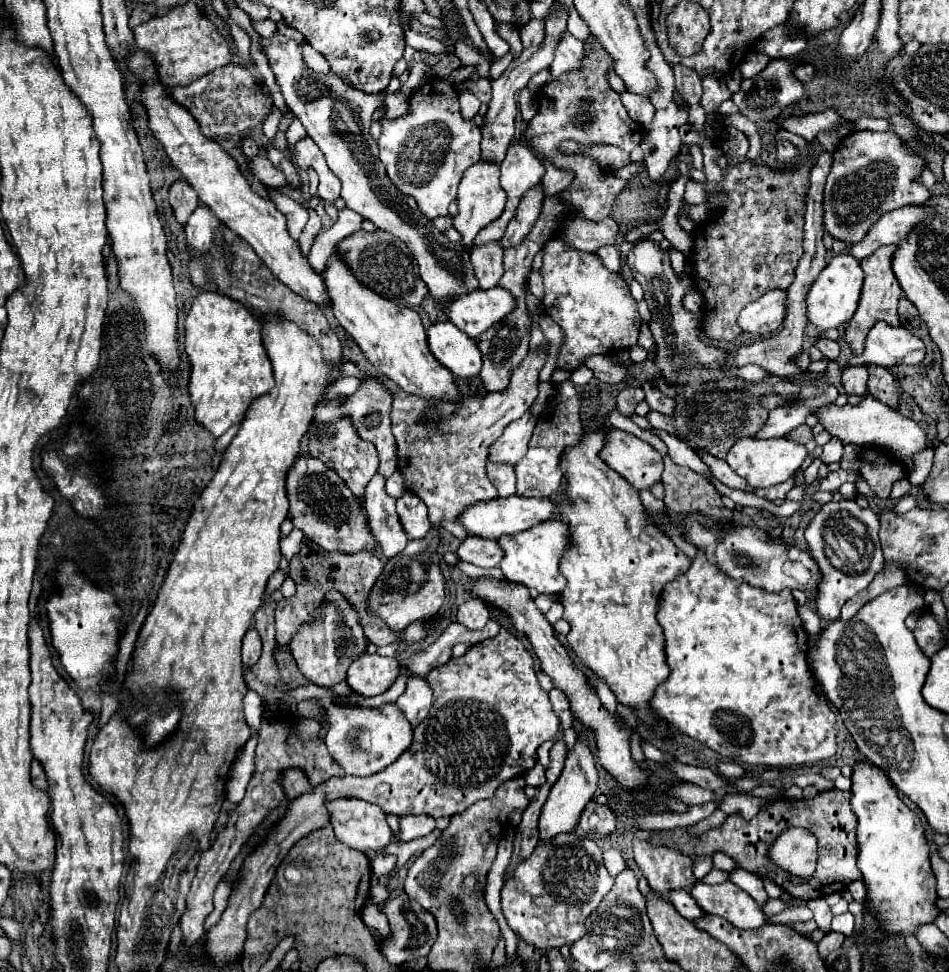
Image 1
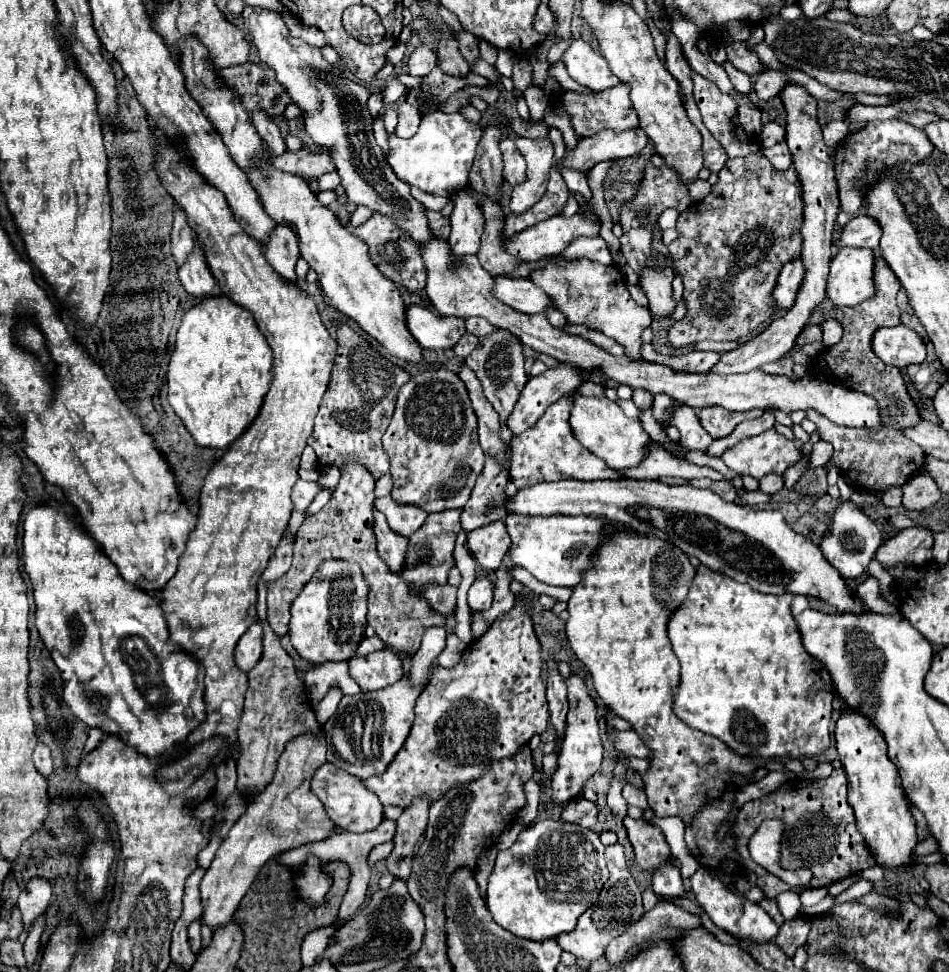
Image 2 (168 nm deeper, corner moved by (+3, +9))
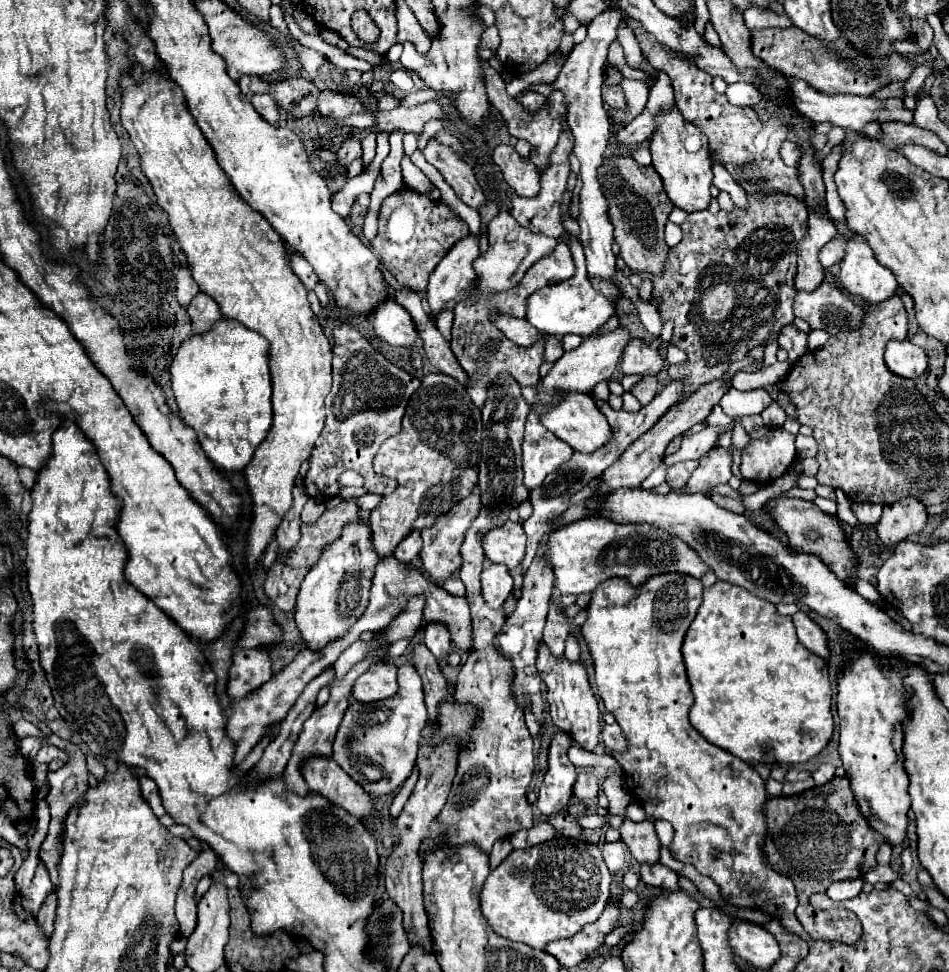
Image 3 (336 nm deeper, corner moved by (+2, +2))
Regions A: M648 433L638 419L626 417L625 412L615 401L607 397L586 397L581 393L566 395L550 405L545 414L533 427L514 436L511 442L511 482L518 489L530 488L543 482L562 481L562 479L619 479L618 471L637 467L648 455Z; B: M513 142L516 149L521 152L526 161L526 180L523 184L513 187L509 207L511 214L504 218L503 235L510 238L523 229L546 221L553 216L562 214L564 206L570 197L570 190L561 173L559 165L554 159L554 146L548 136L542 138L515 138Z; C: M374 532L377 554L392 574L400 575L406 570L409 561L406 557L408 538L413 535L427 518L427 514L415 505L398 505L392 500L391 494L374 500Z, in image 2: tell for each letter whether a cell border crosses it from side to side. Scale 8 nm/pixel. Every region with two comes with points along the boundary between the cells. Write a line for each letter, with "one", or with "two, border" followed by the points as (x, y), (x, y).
A: two, border (574, 394), (568, 416), (568, 425), (572, 435), (585, 448), (617, 471)
B: two, border (556, 165), (549, 170), (549, 178), (542, 195), (522, 212), (511, 212)
C: two, border (374, 510), (376, 509), (382, 514), (392, 531), (407, 538)

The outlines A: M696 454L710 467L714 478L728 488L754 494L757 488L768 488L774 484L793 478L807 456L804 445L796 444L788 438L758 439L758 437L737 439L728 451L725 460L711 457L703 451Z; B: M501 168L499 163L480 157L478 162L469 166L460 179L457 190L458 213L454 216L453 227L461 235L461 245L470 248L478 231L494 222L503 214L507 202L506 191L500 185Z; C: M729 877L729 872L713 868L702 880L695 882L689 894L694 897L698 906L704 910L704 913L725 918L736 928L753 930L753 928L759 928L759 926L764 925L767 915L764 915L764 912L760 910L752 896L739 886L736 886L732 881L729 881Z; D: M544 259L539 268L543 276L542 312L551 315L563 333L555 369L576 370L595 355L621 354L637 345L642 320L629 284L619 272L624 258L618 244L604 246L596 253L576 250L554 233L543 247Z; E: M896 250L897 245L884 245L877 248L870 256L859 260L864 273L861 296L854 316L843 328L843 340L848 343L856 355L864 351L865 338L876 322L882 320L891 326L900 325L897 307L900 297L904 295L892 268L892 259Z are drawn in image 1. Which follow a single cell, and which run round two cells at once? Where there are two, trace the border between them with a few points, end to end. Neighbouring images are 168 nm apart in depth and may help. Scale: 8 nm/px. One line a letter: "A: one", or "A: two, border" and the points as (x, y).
A: two, border (725, 460), (729, 467), (754, 489)
B: one
C: two, border (701, 881), (707, 883), (728, 881)
D: two, border (594, 253), (611, 271), (618, 273)
E: one

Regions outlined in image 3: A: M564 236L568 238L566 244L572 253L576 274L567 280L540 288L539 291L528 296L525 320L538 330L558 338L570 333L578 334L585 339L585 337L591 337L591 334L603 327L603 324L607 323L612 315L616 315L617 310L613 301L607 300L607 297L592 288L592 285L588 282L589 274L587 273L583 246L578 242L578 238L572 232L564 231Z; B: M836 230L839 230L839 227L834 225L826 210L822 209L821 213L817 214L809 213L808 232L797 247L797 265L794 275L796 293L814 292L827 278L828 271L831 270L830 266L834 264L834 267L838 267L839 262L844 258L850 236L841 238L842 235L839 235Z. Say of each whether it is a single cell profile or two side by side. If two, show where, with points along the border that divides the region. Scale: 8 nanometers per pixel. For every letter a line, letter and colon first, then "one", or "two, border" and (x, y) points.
A: one
B: two, border (839, 235), (832, 237), (819, 252), (819, 262), (828, 270)

